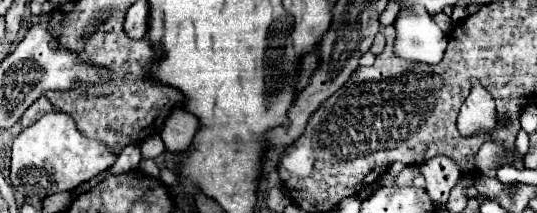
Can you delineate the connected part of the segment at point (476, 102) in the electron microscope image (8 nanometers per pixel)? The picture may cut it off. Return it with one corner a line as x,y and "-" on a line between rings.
475,85
459,111
457,129
461,135
473,135
475,131
487,131
487,127
493,129
493,125
495,101
481,85

